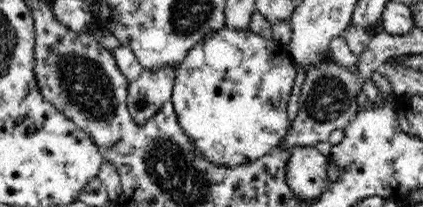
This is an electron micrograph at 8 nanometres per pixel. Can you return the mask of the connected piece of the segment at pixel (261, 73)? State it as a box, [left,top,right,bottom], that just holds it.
[174,29,298,167]

